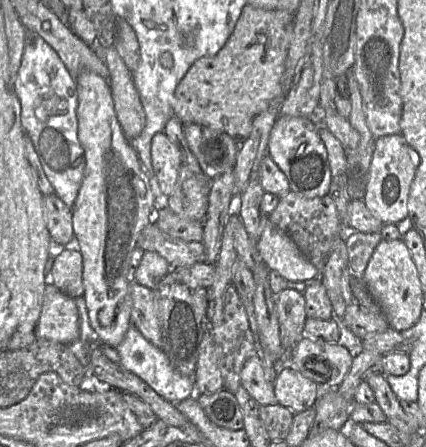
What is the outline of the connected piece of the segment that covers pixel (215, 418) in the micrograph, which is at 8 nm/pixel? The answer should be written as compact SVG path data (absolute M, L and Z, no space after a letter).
M222 388L214 394L196 398L208 419L218 427L231 431L244 428L243 415L235 394Z

